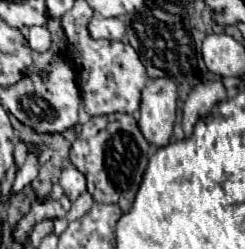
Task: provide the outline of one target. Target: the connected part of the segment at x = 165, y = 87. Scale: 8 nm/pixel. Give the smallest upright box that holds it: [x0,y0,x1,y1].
[139,78,177,146]

